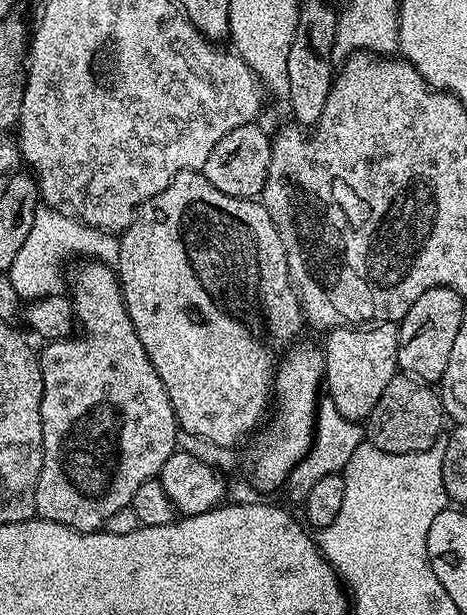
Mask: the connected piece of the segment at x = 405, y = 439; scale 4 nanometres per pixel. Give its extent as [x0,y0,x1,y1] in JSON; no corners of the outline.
[364,374,444,454]

